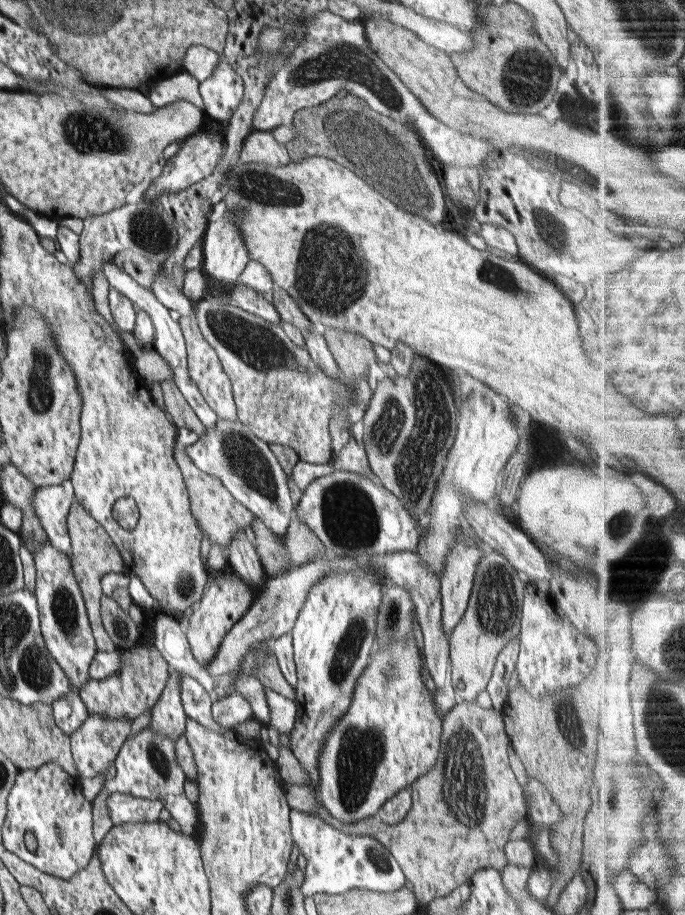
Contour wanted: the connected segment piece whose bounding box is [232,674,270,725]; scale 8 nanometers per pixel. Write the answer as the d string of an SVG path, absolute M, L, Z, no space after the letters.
M238 676L234 682L233 692L238 692L251 704L252 716L254 719L262 722L264 725L270 721L270 707L266 699L265 686L256 678L256 676Z

